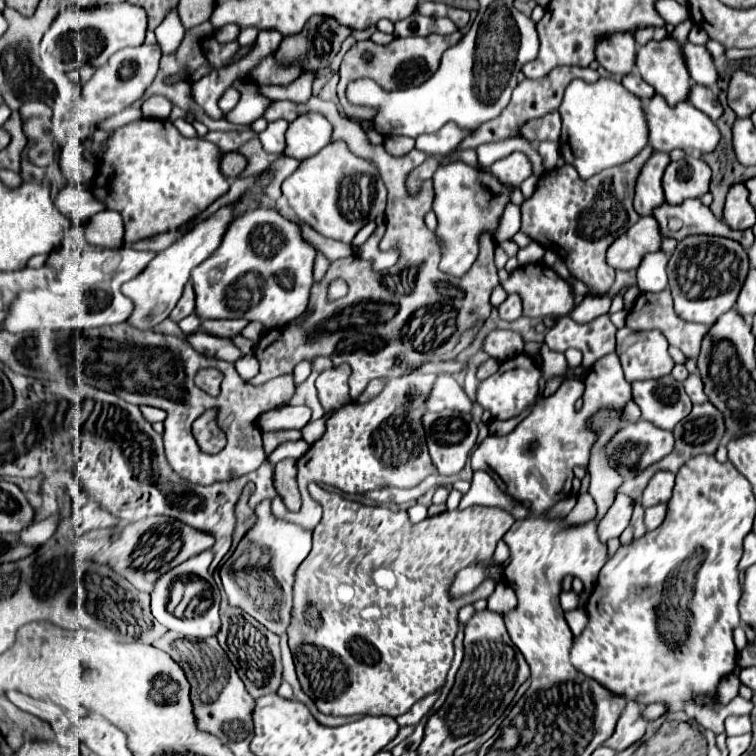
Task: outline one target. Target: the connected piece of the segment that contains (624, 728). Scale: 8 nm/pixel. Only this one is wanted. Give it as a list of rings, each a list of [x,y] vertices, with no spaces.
[[[630,700],[616,724],[614,734],[604,742],[604,746],[616,752],[622,752],[630,744],[638,742],[644,736],[646,726],[648,726],[648,720],[644,720],[644,708],[646,708],[644,704],[634,704]]]

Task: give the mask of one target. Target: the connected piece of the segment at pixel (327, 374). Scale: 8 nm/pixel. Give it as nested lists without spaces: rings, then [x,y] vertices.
[[[338,366],[338,368],[323,371],[316,379],[318,398],[325,414],[336,411],[351,401],[348,386],[349,376],[350,368],[348,366]]]

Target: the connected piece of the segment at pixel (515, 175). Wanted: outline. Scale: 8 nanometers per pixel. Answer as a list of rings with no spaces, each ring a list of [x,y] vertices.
[[[512,152],[510,156],[494,162],[490,166],[490,172],[506,186],[520,186],[530,174],[532,174],[532,166],[528,162],[528,158],[522,152]]]

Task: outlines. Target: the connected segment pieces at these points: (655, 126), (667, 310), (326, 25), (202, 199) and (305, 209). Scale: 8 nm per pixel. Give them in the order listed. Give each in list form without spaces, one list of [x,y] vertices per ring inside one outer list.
[[[656,94],[648,104],[644,106],[648,128],[650,128],[650,146],[658,152],[672,152],[676,148],[680,150],[696,150],[698,154],[710,154],[718,148],[720,142],[720,130],[718,126],[698,108],[694,108],[690,102],[680,102],[678,106],[668,106],[666,100]]]
[[[670,290],[658,292],[658,294],[640,294],[634,302],[634,308],[630,310],[628,318],[626,318],[626,326],[630,330],[660,330],[670,346],[680,348],[686,356],[696,358],[700,352],[700,342],[704,338],[704,334],[708,332],[708,326],[704,324],[694,324],[688,320],[682,320],[680,316],[676,316],[674,308],[672,308],[672,296]]]
[[[312,16],[306,28],[296,36],[286,36],[276,52],[280,64],[302,62],[304,72],[318,72],[340,52],[342,42],[350,36],[350,28],[340,26],[326,16]]]
[[[170,120],[130,122],[110,136],[92,194],[124,218],[124,240],[136,242],[184,226],[230,188],[218,172],[222,150],[204,138],[184,138]]]
[[[344,142],[322,148],[316,156],[302,160],[300,168],[282,182],[282,194],[296,218],[326,238],[350,244],[356,232],[372,218],[384,216],[386,188],[372,162],[354,156]]]

